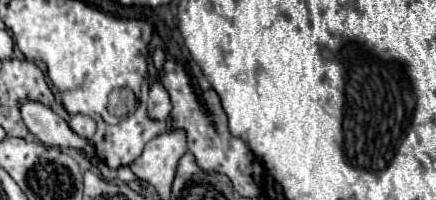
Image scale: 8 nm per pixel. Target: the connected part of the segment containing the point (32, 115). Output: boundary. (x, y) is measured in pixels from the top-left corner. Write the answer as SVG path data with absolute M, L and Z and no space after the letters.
M24 101L22 119L30 129L30 133L36 135L44 145L60 147L60 149L72 147L98 159L94 145L88 139L74 135L74 131L70 131L70 125L62 117L58 117L50 107L36 101Z

